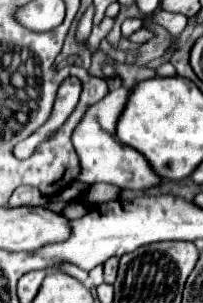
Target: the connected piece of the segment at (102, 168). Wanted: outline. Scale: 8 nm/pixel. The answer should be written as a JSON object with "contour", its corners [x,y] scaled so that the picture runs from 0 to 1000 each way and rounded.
{"contour":[[[645,287],[557,294],[517,327],[498,327],[488,340],[429,360],[419,393],[360,432],[360,479],[399,525],[399,578],[379,584],[389,597],[438,611],[517,597],[517,604],[576,611],[596,624],[645,624],[645,630],[704,630],[803,604],[803,591],[764,578],[754,551],[734,551],[734,531],[695,518],[685,498],[655,498],[655,485],[616,485],[596,465],[567,459],[567,419],[635,327],[635,307],[645,307]]]}

